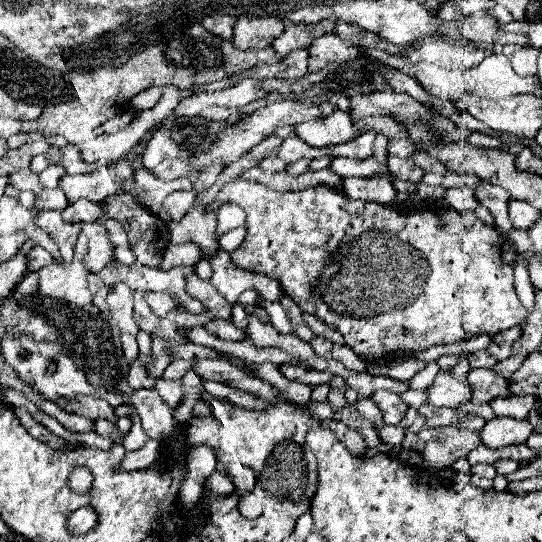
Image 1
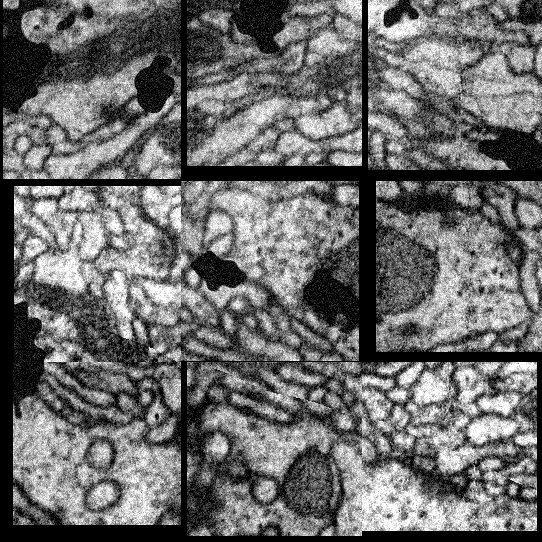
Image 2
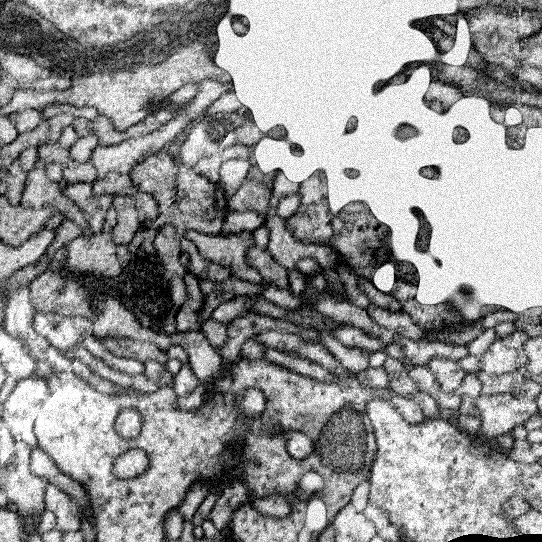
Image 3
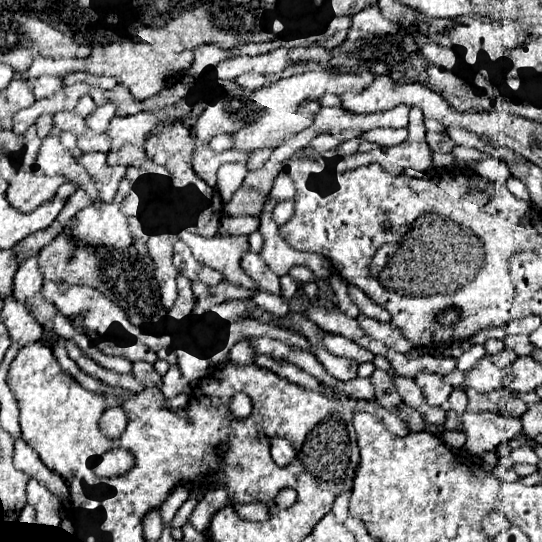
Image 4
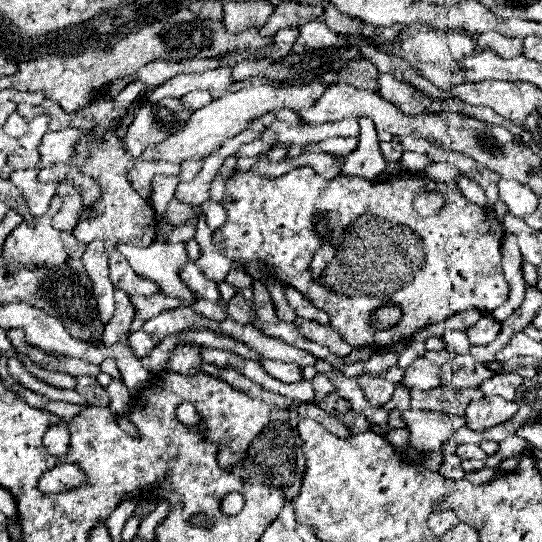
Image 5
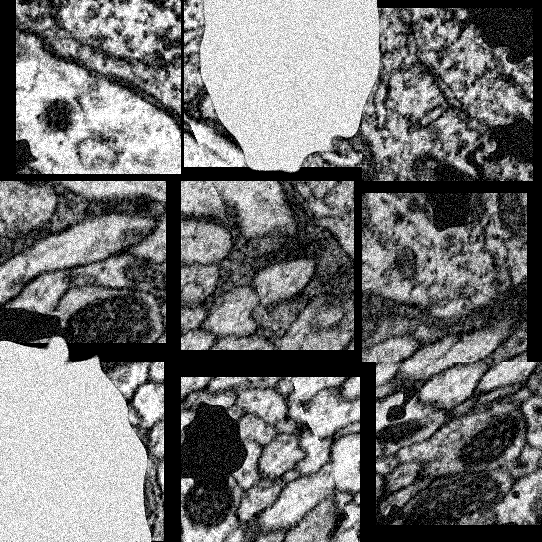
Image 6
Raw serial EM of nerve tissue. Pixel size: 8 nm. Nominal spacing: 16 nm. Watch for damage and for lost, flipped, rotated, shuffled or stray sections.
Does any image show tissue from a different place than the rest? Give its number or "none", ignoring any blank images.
6

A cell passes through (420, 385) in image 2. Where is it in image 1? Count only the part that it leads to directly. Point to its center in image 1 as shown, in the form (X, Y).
(446, 391)

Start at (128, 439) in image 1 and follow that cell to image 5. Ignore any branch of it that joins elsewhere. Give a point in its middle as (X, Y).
(121, 396)

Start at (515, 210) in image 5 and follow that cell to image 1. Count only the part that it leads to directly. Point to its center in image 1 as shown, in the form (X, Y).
(523, 216)

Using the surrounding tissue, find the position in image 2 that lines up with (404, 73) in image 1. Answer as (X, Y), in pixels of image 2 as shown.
(402, 70)

